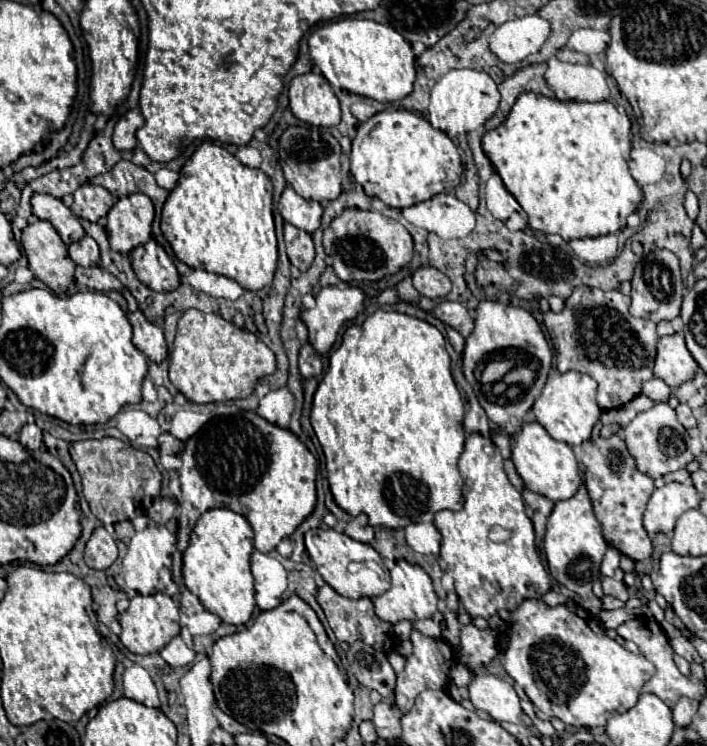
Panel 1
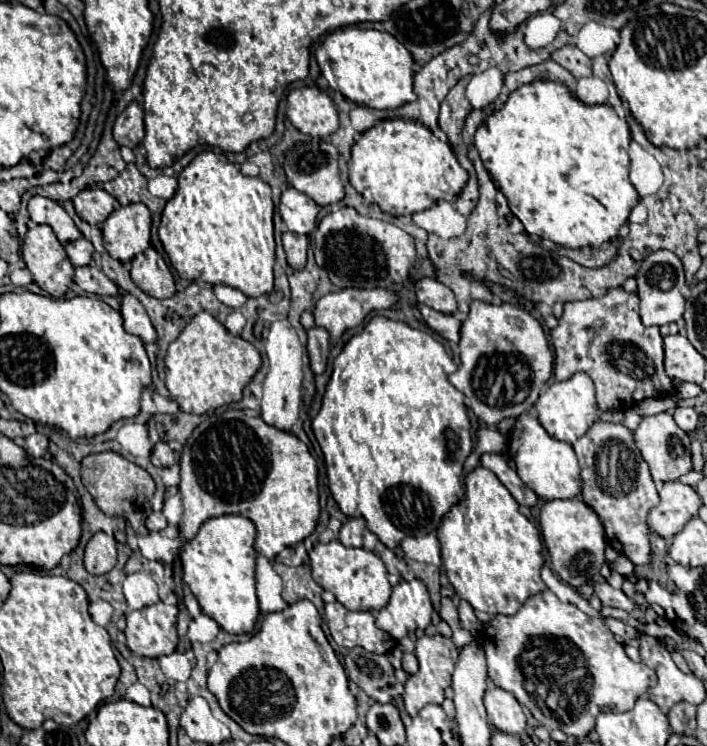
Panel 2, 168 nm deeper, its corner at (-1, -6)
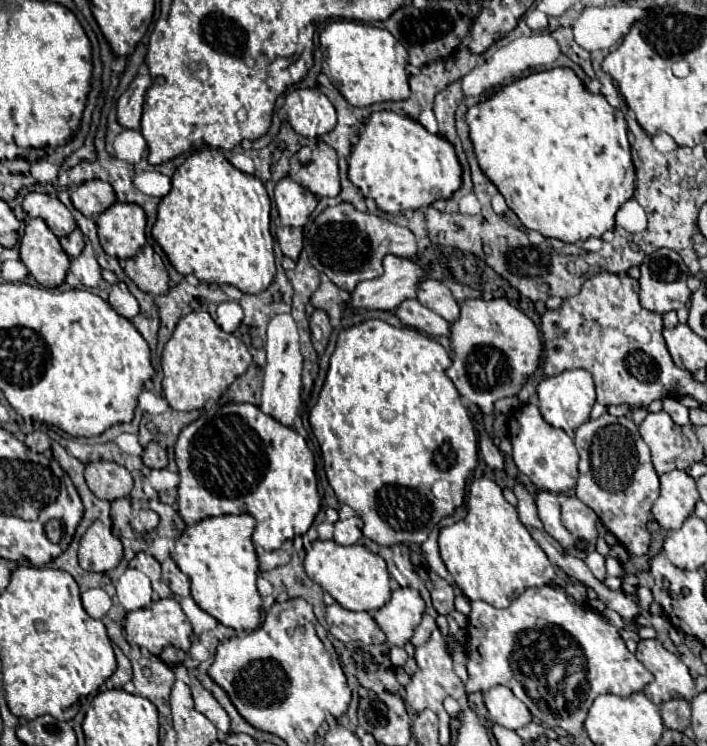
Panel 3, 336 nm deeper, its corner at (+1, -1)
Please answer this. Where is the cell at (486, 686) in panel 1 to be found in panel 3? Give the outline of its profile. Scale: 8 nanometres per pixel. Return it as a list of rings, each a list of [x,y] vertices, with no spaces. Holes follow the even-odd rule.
[[[497,685],[493,689],[489,689],[487,693],[483,693],[483,703],[489,711],[491,721],[499,723],[505,729],[521,729],[525,725],[531,723],[531,713],[525,707],[523,701],[519,701],[517,697],[513,697],[509,687]]]

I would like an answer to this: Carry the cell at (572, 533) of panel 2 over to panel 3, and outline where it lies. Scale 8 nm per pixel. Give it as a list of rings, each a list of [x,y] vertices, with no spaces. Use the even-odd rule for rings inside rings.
[[[541,491],[535,497],[537,503],[537,511],[539,511],[539,519],[545,525],[545,531],[559,541],[559,545],[563,549],[567,549],[567,553],[571,553],[573,557],[585,559],[593,549],[595,549],[595,541],[597,541],[597,515],[585,505],[581,503],[577,497],[569,497],[565,493],[551,493],[551,491]]]

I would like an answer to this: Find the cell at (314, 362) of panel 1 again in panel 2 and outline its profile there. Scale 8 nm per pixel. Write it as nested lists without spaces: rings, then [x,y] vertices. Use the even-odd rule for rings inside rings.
[[[311,328],[307,332],[307,354],[311,362],[313,374],[323,374],[327,366],[327,356],[329,356],[329,334],[323,328]]]

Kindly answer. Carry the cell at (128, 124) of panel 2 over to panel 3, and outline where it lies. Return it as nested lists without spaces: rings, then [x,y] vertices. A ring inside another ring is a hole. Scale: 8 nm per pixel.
[[[135,75],[129,89],[119,97],[117,101],[117,119],[127,129],[139,129],[141,121],[141,109],[143,109],[143,97],[145,91],[151,85],[149,75]]]

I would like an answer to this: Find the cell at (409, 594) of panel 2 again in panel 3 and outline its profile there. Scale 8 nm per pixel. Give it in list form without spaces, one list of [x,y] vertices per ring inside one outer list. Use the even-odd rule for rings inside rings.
[[[399,587],[397,591],[393,591],[389,603],[373,613],[373,619],[381,627],[391,645],[405,647],[415,627],[421,623],[423,611],[425,601],[421,599],[421,595],[411,587]]]

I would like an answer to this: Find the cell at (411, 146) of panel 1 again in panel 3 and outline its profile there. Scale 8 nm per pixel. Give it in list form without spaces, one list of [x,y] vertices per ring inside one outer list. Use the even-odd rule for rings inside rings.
[[[377,111],[369,117],[365,129],[359,135],[357,145],[349,157],[349,179],[365,198],[375,199],[377,207],[385,213],[405,213],[431,205],[437,199],[449,199],[461,187],[461,165],[453,145],[441,135],[429,133],[421,123],[407,115],[393,111]]]

